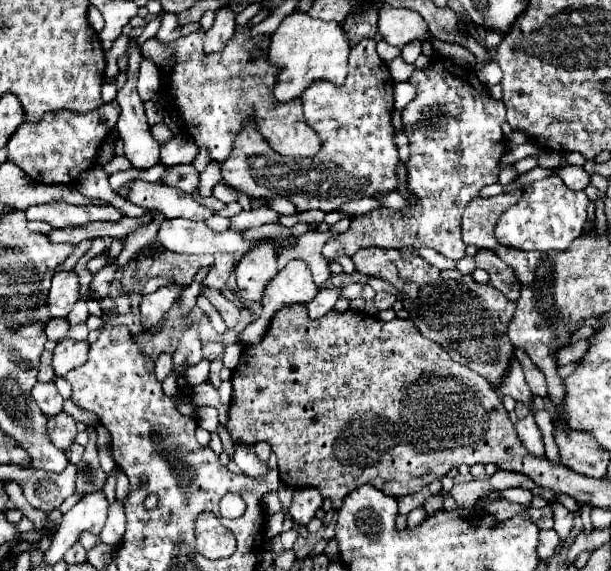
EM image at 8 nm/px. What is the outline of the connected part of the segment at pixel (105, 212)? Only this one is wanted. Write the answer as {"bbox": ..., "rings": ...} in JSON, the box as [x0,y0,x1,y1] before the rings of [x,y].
{"bbox":[26,203,122,229],"rings":[[[56,203],[56,205],[40,205],[40,207],[28,207],[26,217],[32,221],[46,221],[54,229],[62,227],[82,227],[92,221],[118,221],[122,217],[120,209],[112,205],[68,205],[68,203]]]}

